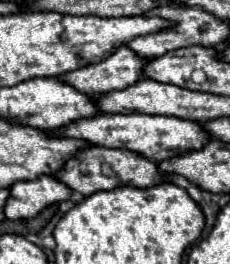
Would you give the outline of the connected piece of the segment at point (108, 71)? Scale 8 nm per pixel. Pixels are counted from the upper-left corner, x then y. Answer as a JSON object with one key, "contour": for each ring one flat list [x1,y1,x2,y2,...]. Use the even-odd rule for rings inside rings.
{"contour":[[127,46,117,48,107,60,99,64,87,64,87,68,77,68,59,76,61,82,73,86,81,94,99,96,111,90,123,90,141,78,141,68,147,60,135,56]]}

